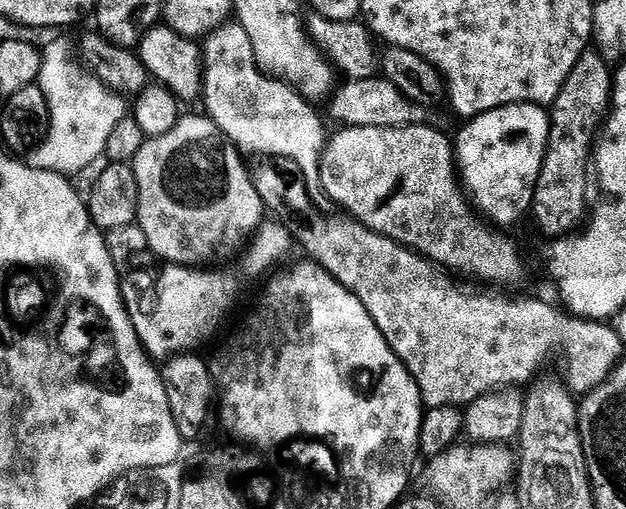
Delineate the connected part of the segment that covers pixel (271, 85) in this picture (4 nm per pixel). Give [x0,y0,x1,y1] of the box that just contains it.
[202,22,326,186]

